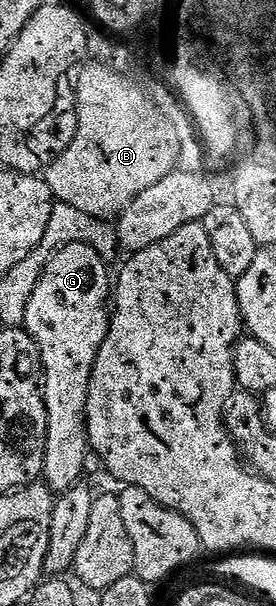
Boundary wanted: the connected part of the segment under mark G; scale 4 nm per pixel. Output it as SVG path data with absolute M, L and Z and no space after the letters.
M86 243L59 246L48 258L26 305L23 328L40 349L48 416L42 481L56 495L81 484L84 464L90 458L88 388L96 356L110 324L110 294L114 281L111 276L108 278L108 267L109 262Z

